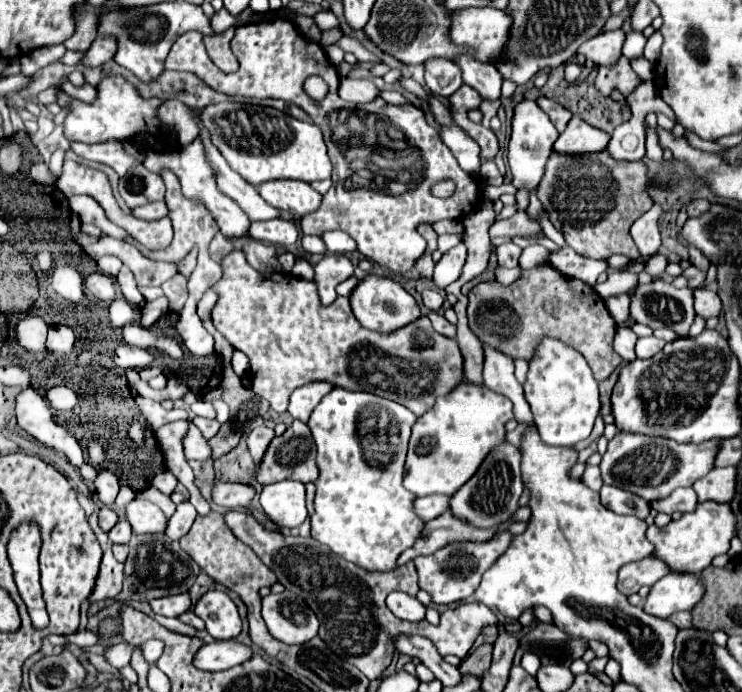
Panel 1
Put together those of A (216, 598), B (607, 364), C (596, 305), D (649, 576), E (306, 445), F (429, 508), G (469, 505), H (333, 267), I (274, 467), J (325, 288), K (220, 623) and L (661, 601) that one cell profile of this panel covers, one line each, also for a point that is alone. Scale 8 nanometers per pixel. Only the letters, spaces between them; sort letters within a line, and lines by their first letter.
A K
B C
D
E I
F
G
H J
L

